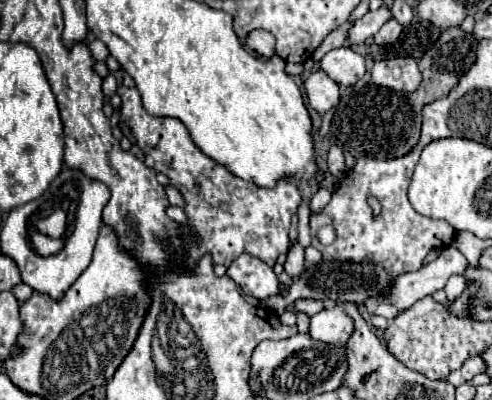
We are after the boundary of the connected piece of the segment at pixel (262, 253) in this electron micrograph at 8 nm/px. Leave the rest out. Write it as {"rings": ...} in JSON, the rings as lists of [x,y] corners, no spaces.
{"rings":[[[121,85],[117,93],[123,101],[121,119],[131,127],[137,145],[145,153],[145,165],[155,169],[157,173],[167,175],[169,181],[181,191],[187,201],[187,227],[203,239],[203,245],[187,245],[187,261],[193,265],[201,255],[211,253],[215,263],[229,267],[239,255],[247,253],[273,267],[277,257],[281,253],[287,253],[291,245],[287,233],[291,227],[291,217],[297,213],[297,207],[301,203],[297,183],[279,179],[271,189],[251,185],[233,175],[221,163],[203,155],[187,133],[187,127],[179,119],[149,115],[141,105],[141,95],[135,87]]]}

